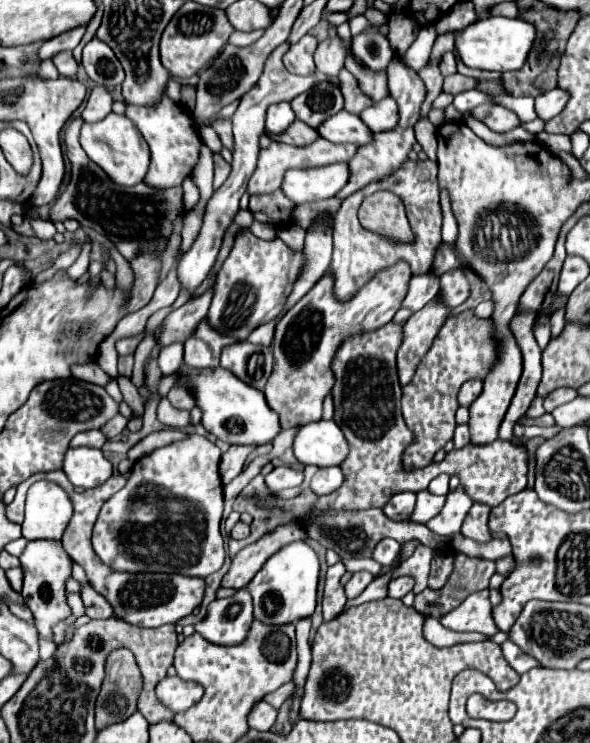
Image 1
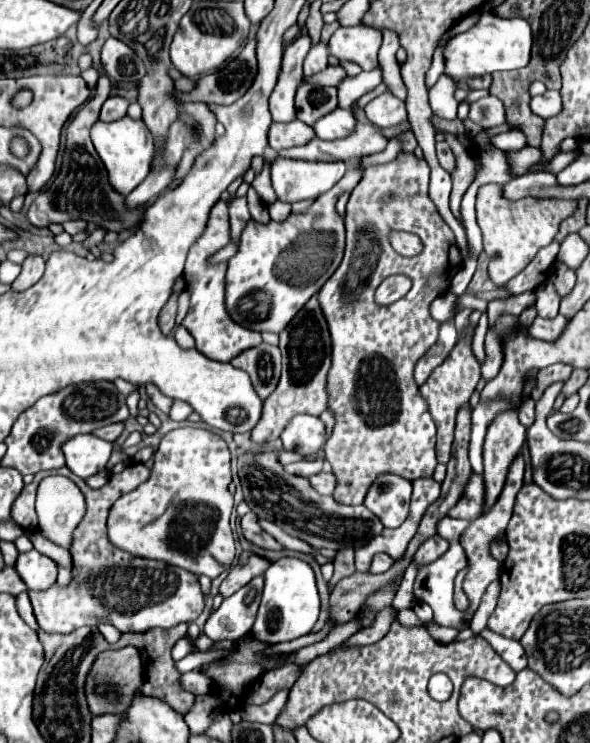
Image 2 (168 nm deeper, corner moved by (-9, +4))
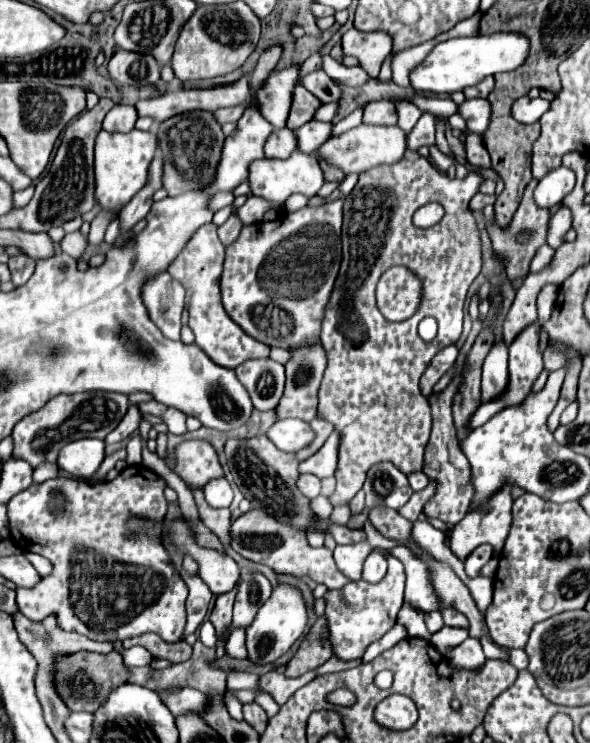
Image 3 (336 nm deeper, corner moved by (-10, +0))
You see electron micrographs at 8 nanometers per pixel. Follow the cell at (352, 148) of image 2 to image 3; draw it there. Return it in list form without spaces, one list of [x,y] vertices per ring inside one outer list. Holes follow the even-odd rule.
[[[360,124],[344,132],[342,136],[330,138],[318,148],[320,156],[324,156],[330,164],[342,168],[346,174],[350,172],[360,174],[372,166],[394,164],[396,160],[400,160],[400,156],[404,156],[404,152],[406,152],[406,132],[400,126],[368,126],[368,124]]]

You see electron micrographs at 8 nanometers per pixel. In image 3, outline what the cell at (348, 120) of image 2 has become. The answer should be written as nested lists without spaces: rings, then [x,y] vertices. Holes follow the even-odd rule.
[[[310,120],[308,124],[296,128],[294,136],[296,136],[298,150],[306,154],[316,152],[316,148],[330,138],[330,130],[332,130],[330,122],[316,122],[316,120]]]

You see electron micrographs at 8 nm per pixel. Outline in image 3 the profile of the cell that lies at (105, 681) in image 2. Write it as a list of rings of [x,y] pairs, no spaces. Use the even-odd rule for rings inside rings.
[[[116,650],[108,654],[74,652],[72,656],[60,656],[60,660],[56,660],[56,692],[60,692],[60,698],[72,712],[96,712],[108,694],[122,686],[126,680],[128,668]]]

